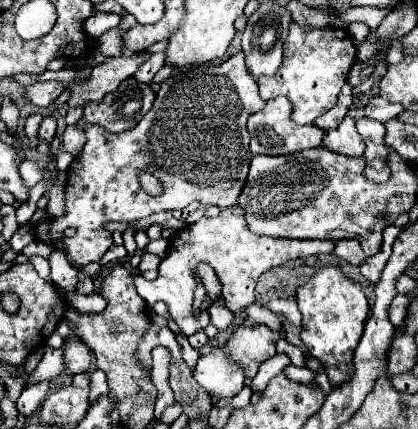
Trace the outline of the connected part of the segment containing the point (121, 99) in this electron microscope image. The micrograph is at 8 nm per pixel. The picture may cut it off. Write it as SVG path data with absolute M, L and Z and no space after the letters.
M135 77L125 79L117 91L107 93L99 103L85 105L85 121L97 123L103 129L115 133L135 127L151 109L155 93L149 85L139 85Z

